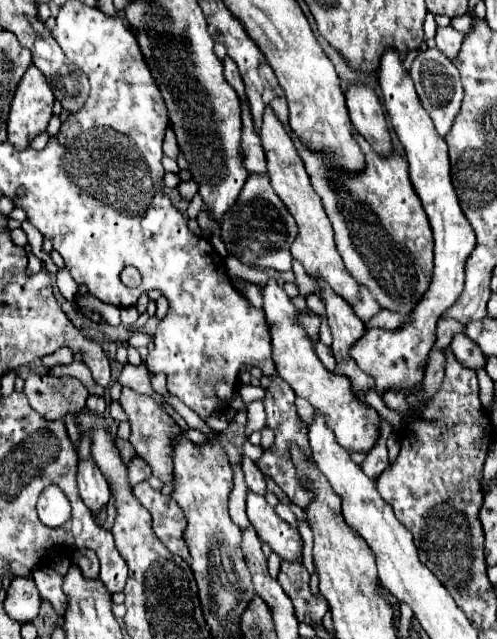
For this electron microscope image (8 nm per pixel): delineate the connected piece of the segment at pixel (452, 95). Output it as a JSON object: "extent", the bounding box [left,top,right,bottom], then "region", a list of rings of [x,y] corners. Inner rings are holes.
{"extent":[410,48,464,136],"region":[[[428,48],[428,50],[420,52],[416,56],[416,60],[412,62],[410,76],[414,80],[414,86],[416,86],[416,92],[422,100],[422,106],[426,108],[430,118],[434,120],[436,130],[440,132],[440,136],[446,136],[454,118],[456,118],[456,114],[458,114],[458,110],[460,110],[462,94],[464,94],[460,74],[458,74],[454,62],[446,54],[442,54],[438,48]]]}

